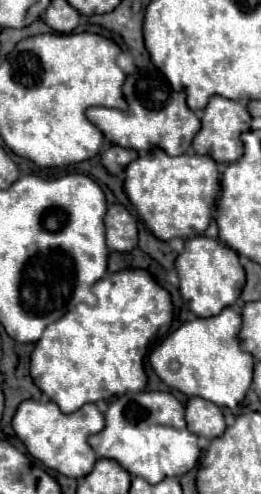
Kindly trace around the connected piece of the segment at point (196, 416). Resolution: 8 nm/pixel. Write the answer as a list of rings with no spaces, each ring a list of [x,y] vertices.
[[[191,397],[187,403],[185,413],[187,429],[195,435],[203,435],[207,439],[215,439],[225,431],[225,419],[221,413],[221,407],[213,405],[211,401],[205,401],[201,397]]]

